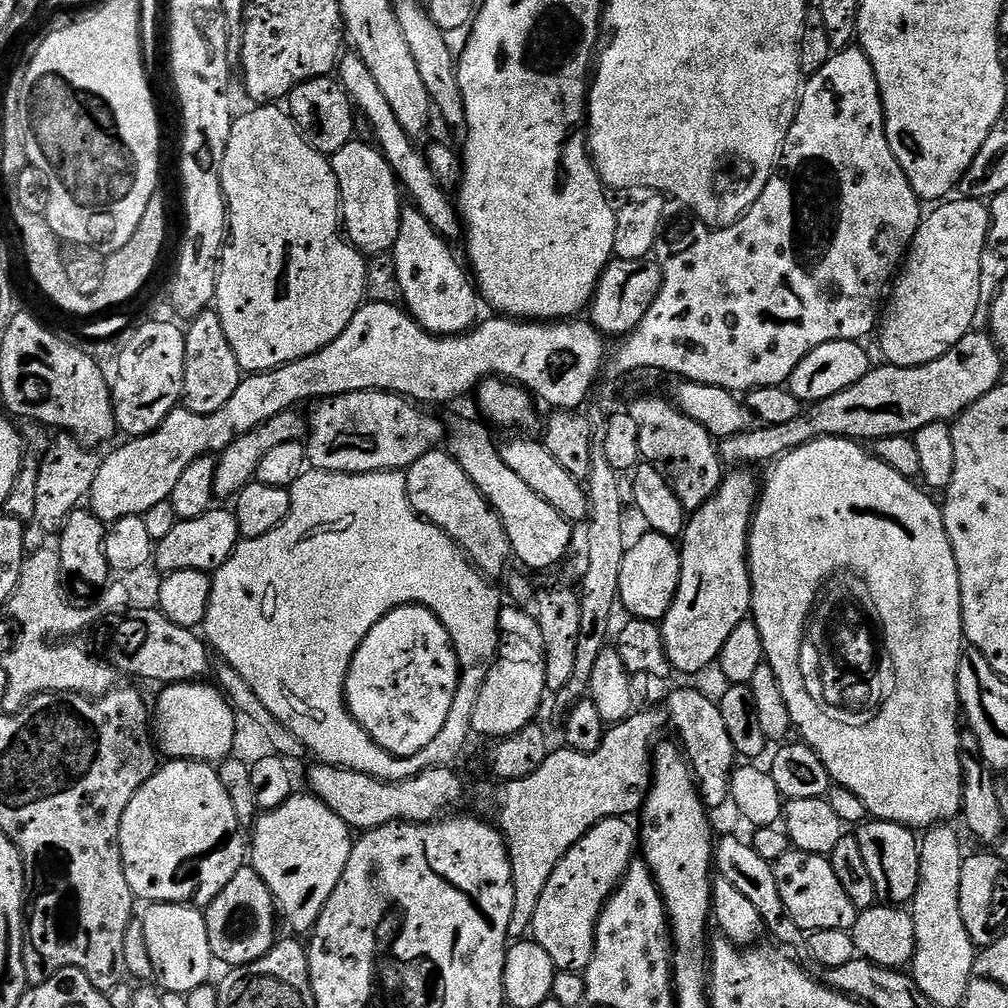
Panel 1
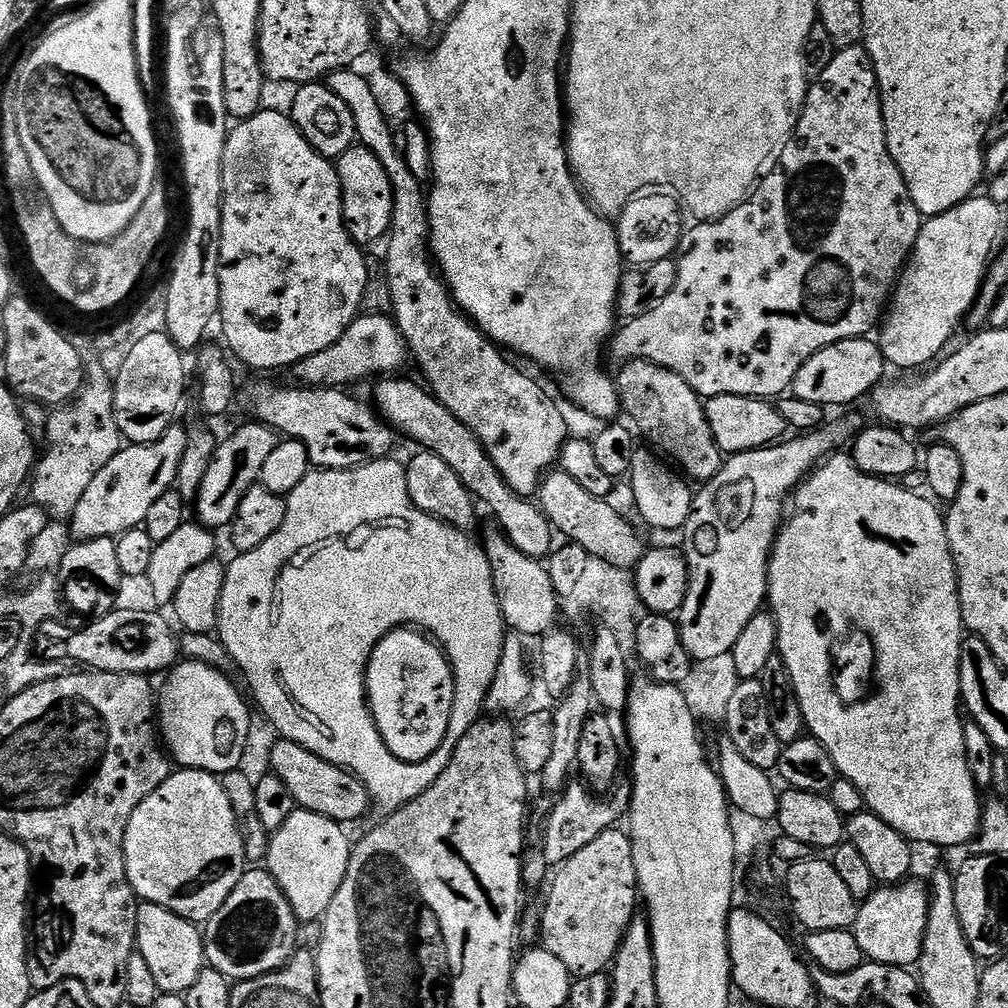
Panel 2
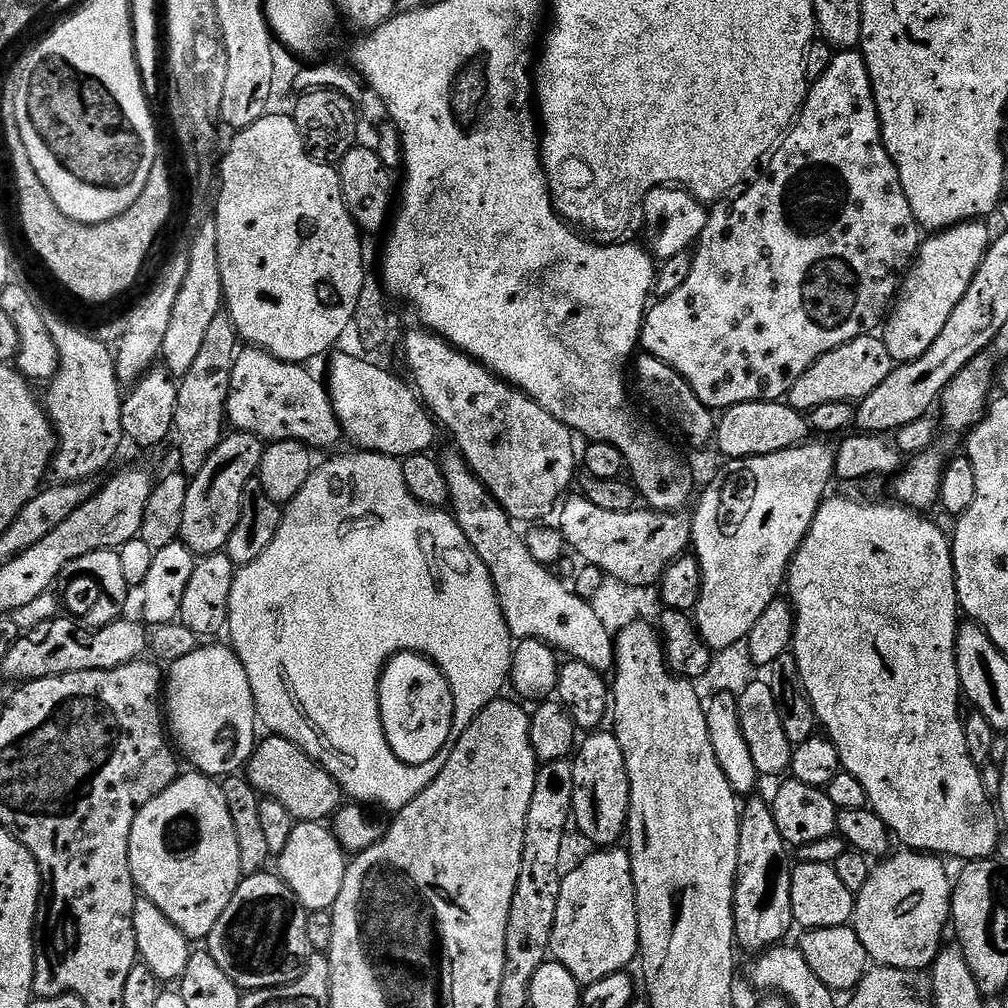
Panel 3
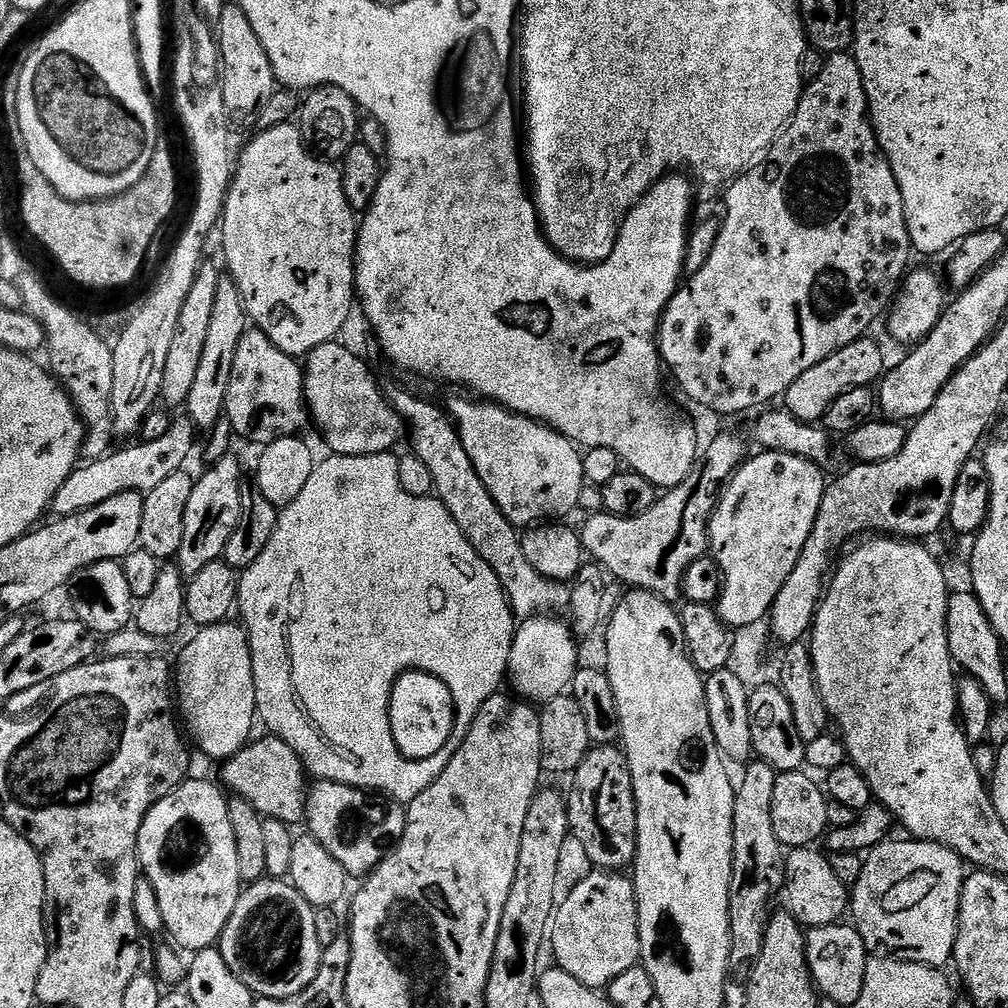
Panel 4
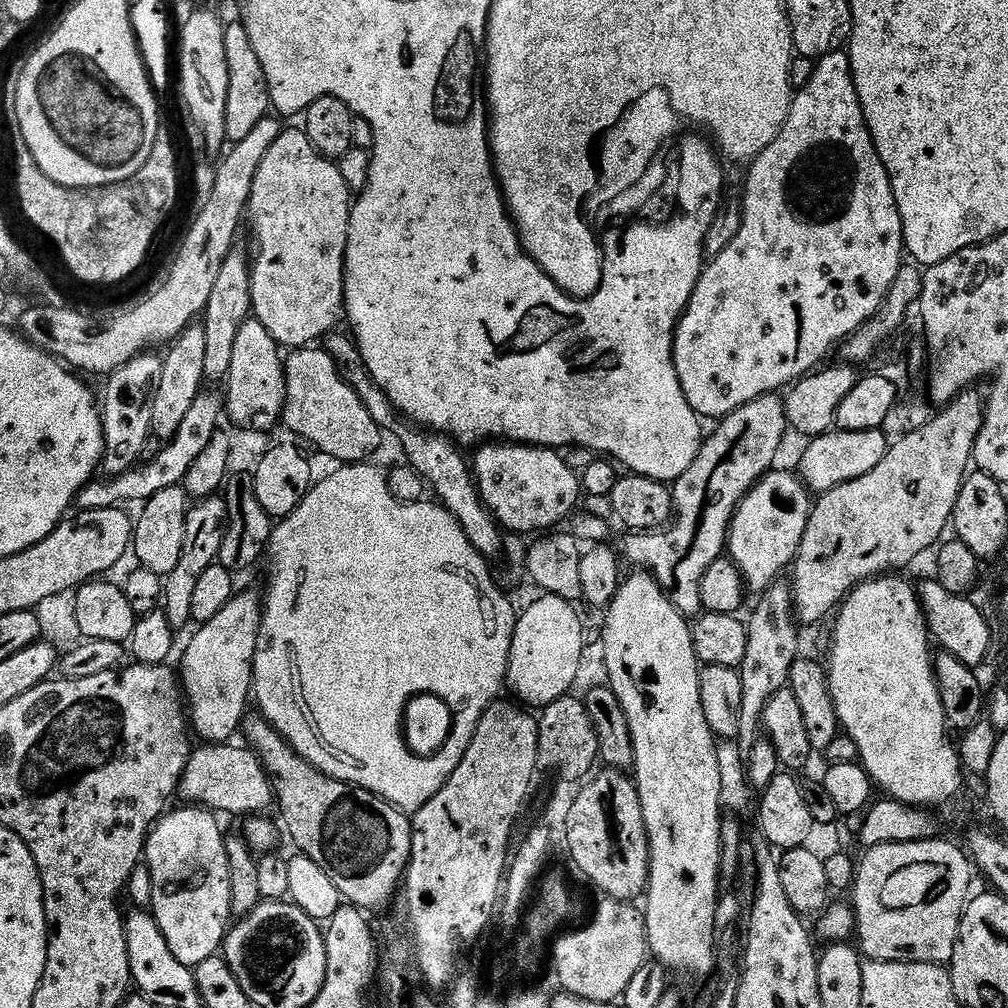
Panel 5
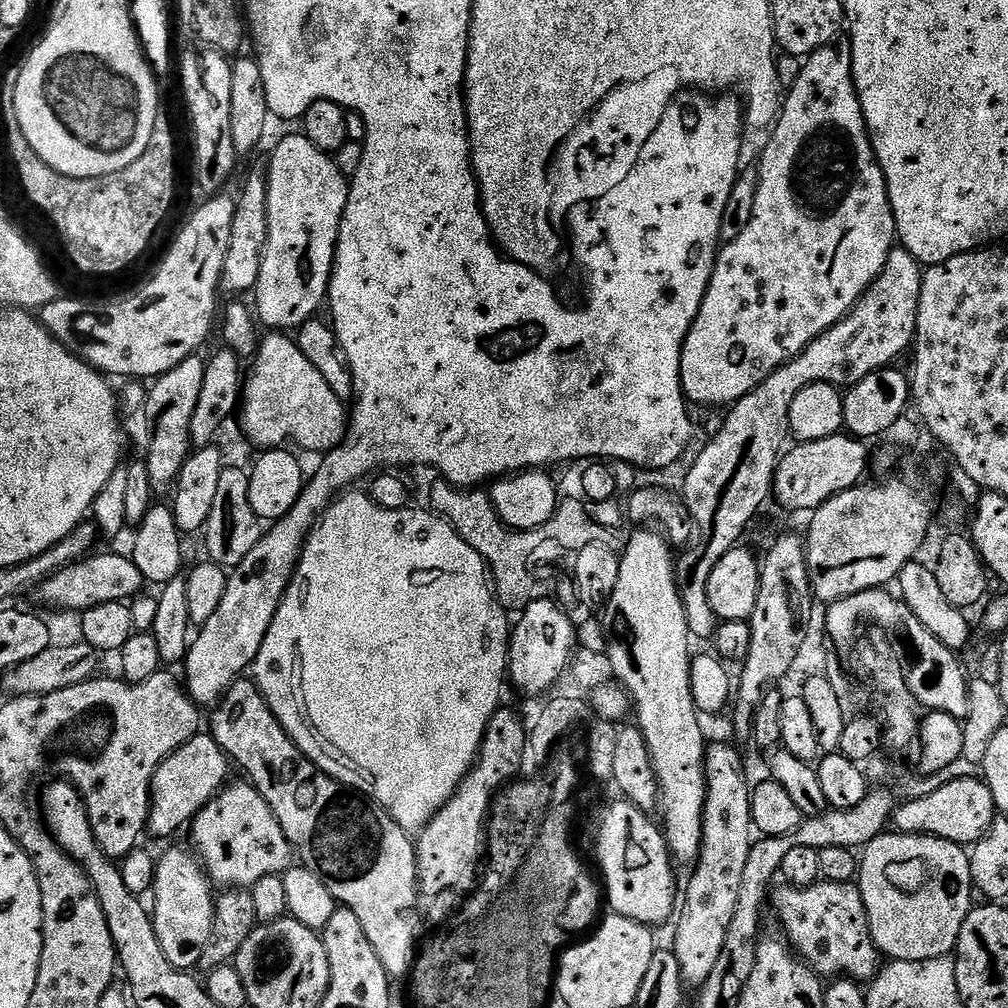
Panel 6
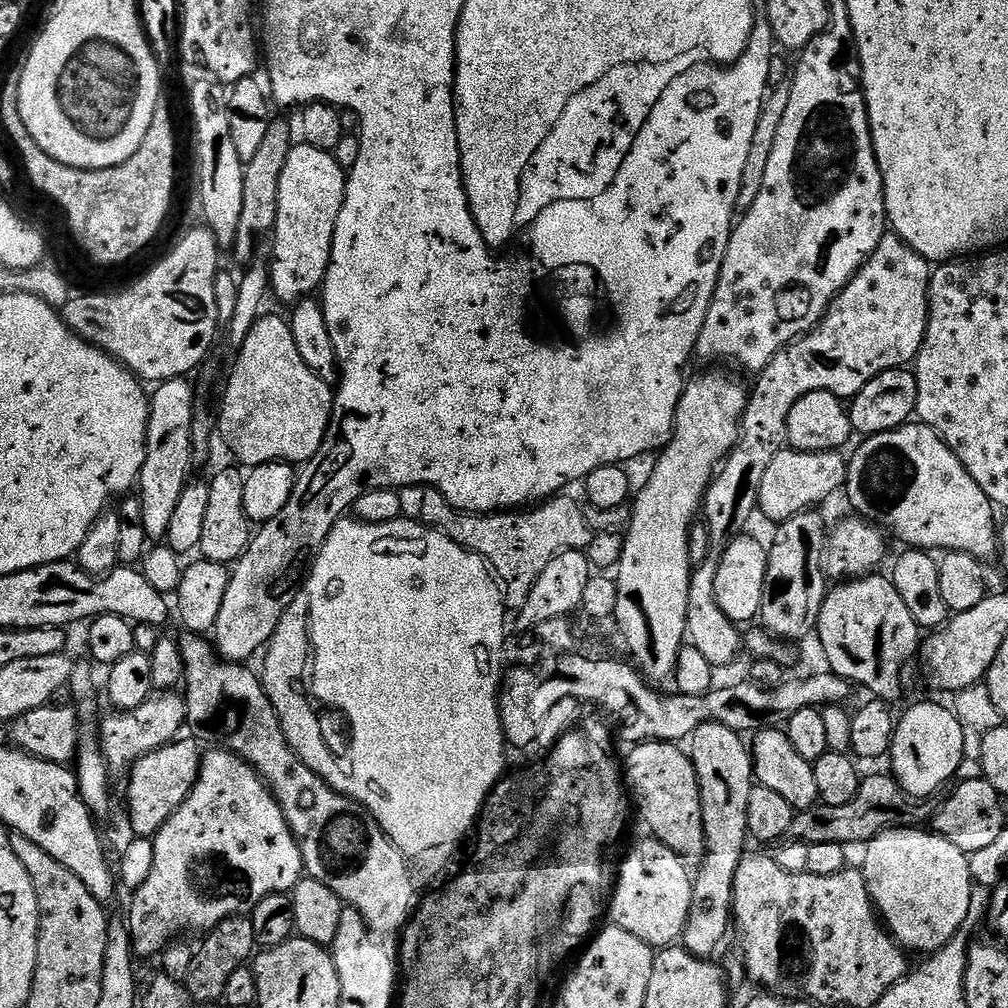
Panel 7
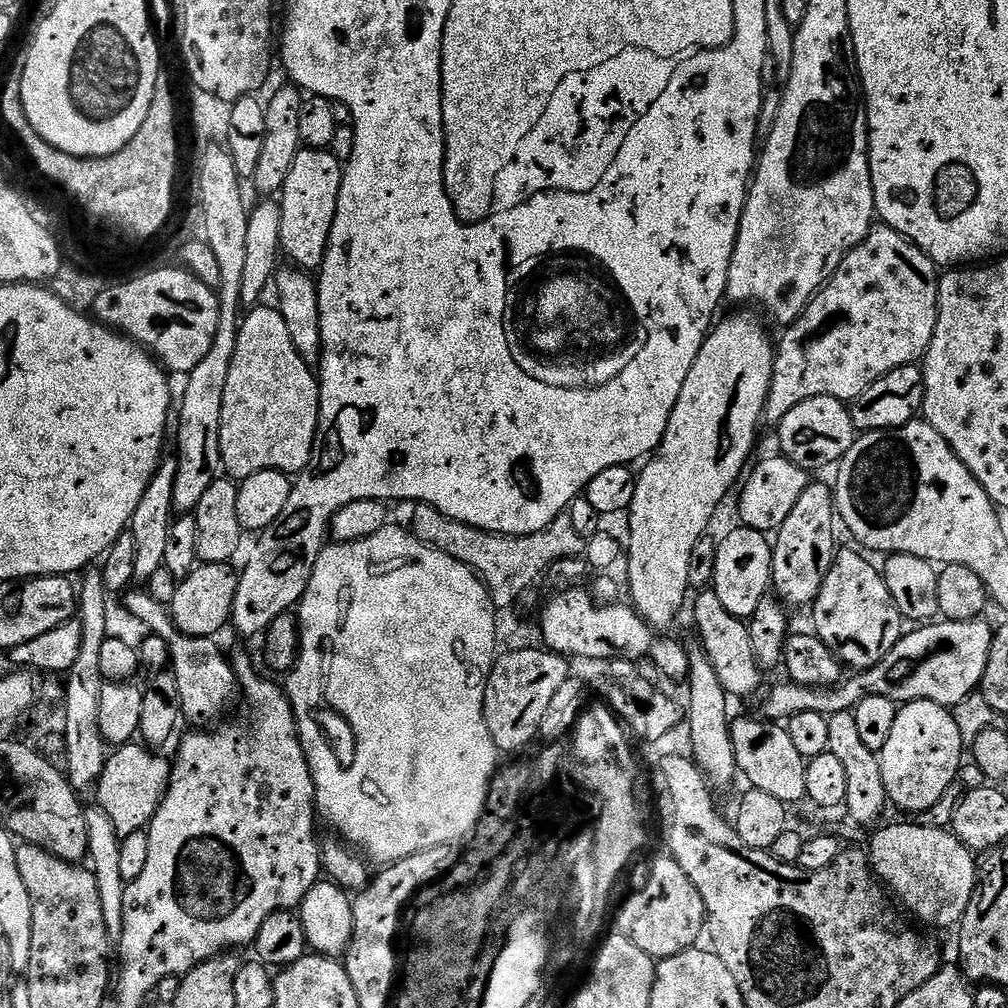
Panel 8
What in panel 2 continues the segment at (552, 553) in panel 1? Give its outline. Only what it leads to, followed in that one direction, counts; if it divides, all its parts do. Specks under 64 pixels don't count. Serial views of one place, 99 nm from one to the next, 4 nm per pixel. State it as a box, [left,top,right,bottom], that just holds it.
[374,378,554,557]

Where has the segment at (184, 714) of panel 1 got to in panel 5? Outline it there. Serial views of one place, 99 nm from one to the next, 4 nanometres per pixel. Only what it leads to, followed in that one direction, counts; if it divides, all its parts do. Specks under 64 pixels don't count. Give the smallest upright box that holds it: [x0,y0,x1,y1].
[178,591,262,742]

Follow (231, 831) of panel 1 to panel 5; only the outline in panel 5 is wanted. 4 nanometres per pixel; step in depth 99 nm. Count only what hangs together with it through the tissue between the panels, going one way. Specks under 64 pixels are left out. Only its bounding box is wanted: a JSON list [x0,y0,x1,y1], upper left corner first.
[142,806,234,970]

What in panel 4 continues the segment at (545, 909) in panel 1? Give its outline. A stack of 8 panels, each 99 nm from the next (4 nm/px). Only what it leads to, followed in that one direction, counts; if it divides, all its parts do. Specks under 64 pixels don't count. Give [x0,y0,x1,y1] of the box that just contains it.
[550,870,640,990]

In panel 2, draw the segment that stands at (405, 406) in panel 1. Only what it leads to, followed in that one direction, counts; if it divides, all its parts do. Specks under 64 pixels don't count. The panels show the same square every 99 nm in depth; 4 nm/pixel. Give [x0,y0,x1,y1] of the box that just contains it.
[252,384,398,469]

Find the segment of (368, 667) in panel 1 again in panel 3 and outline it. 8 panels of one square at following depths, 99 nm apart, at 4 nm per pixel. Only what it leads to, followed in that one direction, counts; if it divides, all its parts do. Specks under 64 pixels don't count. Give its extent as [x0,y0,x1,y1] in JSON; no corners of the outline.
[380,652,456,764]

